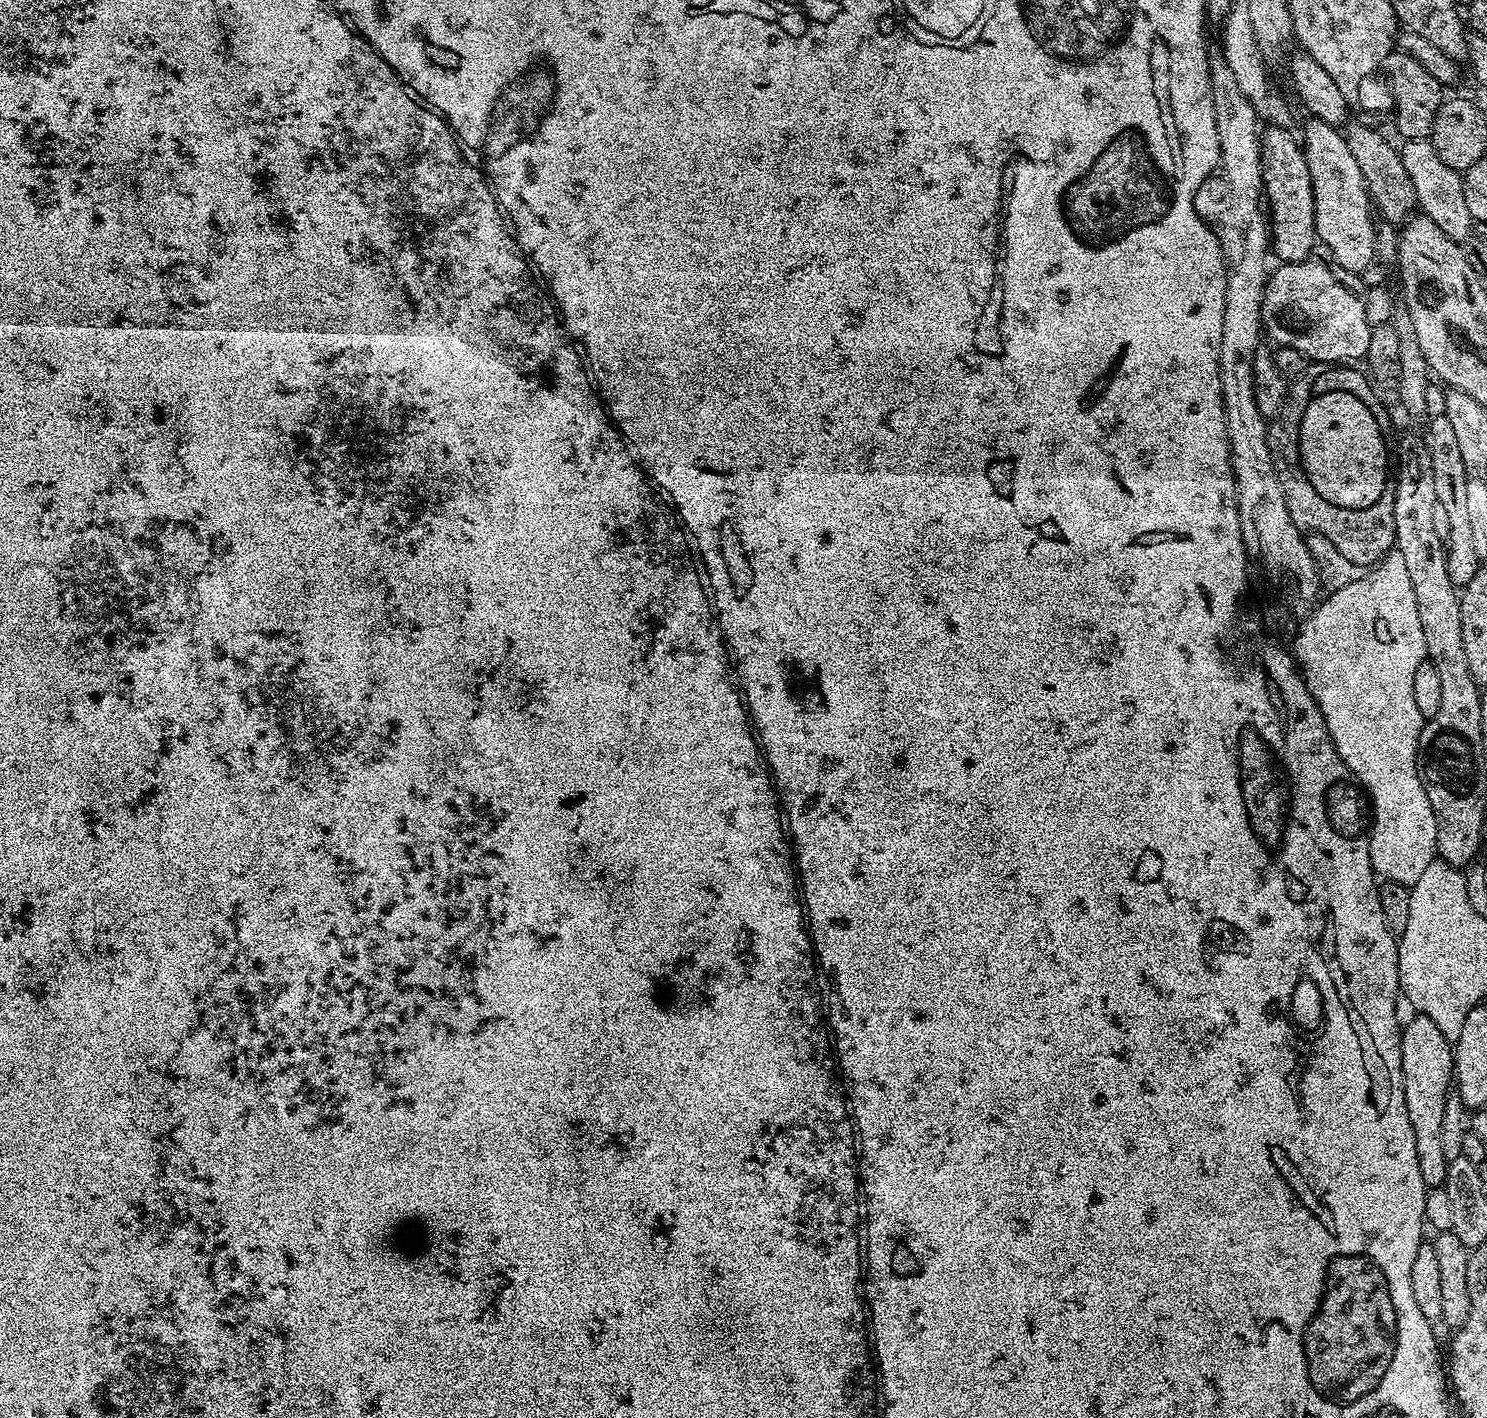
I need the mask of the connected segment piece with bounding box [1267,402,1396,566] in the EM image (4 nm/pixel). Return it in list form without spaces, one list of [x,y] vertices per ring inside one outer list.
[[[1286,402],[1281,404],[1279,410],[1267,423],[1267,446],[1274,464],[1274,475],[1278,478],[1278,487],[1282,492],[1282,499],[1286,504],[1286,510],[1290,512],[1294,526],[1298,526],[1300,531],[1305,534],[1312,533],[1326,538],[1334,546],[1334,550],[1338,550],[1338,554],[1342,554],[1342,558],[1350,558],[1350,562],[1354,562],[1357,566],[1375,566],[1383,556],[1393,551],[1396,543],[1394,487],[1385,488],[1382,498],[1378,498],[1378,502],[1374,502],[1374,506],[1365,508],[1343,508],[1334,506],[1334,502],[1326,502],[1326,498],[1322,498],[1322,494],[1318,494],[1318,490],[1314,490],[1314,486],[1310,486],[1308,475],[1305,474],[1304,468],[1300,464],[1299,431],[1294,416],[1290,414],[1289,406],[1290,404]]]

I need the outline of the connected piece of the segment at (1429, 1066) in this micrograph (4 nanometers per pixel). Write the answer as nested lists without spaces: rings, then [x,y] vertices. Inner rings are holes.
[[[1416,1014],[1413,1020],[1403,1025],[1400,1033],[1402,1050],[1402,1074],[1406,1114],[1410,1114],[1410,1126],[1414,1126],[1414,1150],[1418,1150],[1418,1170],[1422,1170],[1422,1182],[1429,1188],[1443,1185],[1448,1161],[1442,1150],[1442,1116],[1450,1089],[1454,1084],[1454,1048],[1430,1022],[1430,1018]]]

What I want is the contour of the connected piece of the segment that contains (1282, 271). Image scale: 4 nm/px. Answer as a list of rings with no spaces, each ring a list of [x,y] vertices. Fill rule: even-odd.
[[[1317,258],[1299,260],[1293,264],[1281,263],[1273,267],[1266,283],[1262,298],[1262,328],[1273,340],[1273,345],[1293,348],[1304,355],[1305,361],[1325,366],[1344,366],[1349,362],[1360,362],[1368,355],[1372,327],[1366,322],[1363,299],[1355,296],[1338,277],[1331,267],[1327,268]]]

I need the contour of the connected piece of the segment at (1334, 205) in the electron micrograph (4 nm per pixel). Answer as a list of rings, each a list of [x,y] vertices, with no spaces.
[[[1315,118],[1305,121],[1302,147],[1306,166],[1310,168],[1310,186],[1314,190],[1316,239],[1328,247],[1329,254],[1336,259],[1337,269],[1364,272],[1376,260],[1376,220],[1362,171],[1337,125]]]

